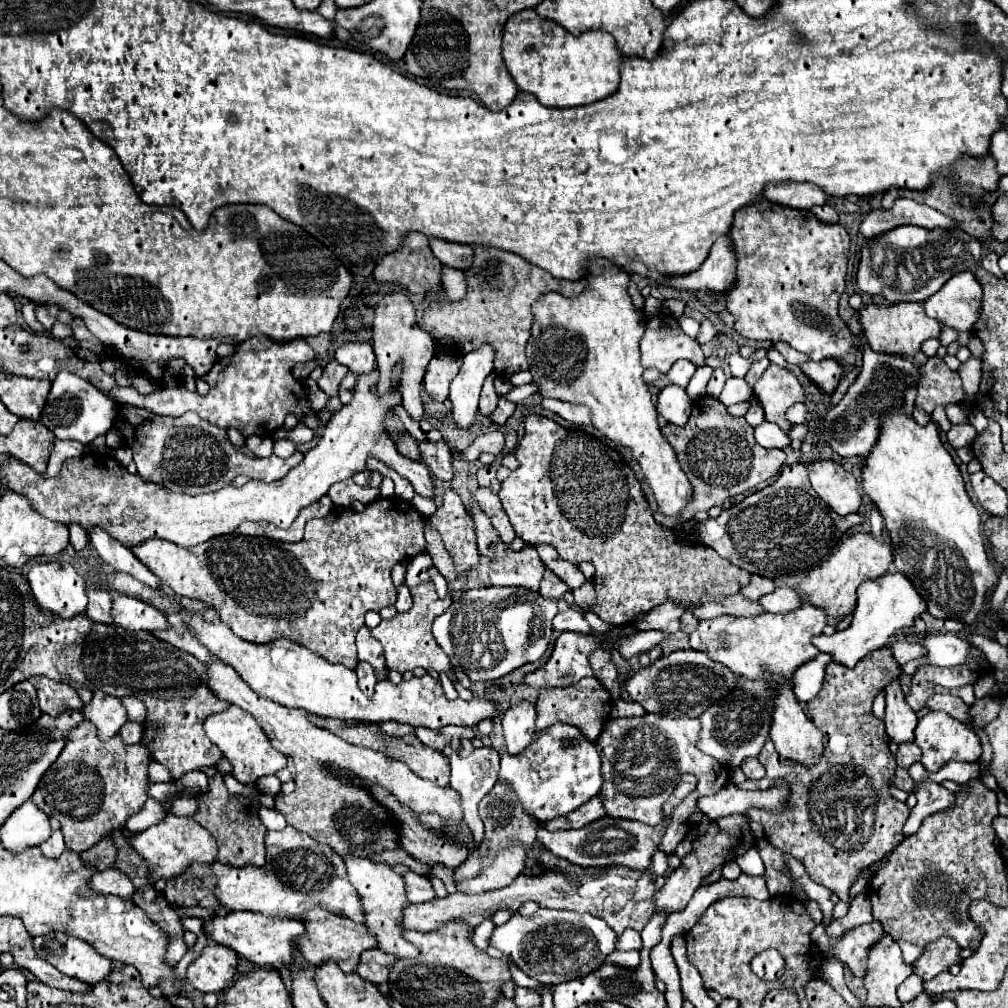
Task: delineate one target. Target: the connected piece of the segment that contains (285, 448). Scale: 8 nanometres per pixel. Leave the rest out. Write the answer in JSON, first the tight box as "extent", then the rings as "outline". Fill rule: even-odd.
{"extent":[274,440,296,458],"outline":[[[276,440],[274,442],[274,454],[280,458],[288,458],[296,450],[296,444],[290,440]]]}

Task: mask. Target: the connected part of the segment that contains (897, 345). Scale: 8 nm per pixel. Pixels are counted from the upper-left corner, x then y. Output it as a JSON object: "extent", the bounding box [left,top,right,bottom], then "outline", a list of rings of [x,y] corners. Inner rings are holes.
{"extent":[860,302,942,356],"outline":[[[902,302],[902,304],[892,304],[892,306],[868,304],[866,308],[860,310],[860,326],[874,352],[900,354],[900,356],[902,354],[914,356],[920,350],[920,344],[924,340],[938,338],[940,330],[942,330],[940,322],[926,316],[924,304],[920,304],[920,302]]]}

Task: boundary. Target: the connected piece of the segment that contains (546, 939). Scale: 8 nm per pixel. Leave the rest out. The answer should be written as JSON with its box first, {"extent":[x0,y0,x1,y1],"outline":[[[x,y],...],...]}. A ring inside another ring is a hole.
{"extent":[490,908,616,984],"outline":[[[540,908],[534,916],[514,914],[506,924],[496,926],[490,936],[490,946],[498,948],[522,972],[542,984],[568,982],[594,972],[614,950],[614,942],[616,934],[600,918],[548,908]]]}

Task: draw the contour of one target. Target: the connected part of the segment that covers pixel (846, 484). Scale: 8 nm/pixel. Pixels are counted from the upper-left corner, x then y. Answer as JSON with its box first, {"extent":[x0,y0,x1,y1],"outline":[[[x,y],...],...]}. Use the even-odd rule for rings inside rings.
{"extent":[806,460,862,516],"outline":[[[830,460],[812,462],[806,468],[812,488],[836,514],[846,516],[858,512],[862,498],[858,492],[858,482],[850,472]]]}

